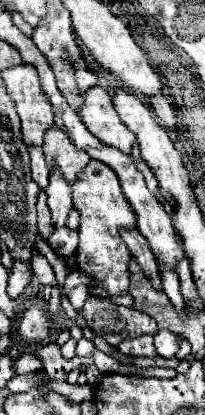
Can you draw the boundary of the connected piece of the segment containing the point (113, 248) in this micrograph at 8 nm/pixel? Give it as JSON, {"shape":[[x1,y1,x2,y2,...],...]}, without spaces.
{"shape":[[94,161,86,165,78,183,72,187,74,207,80,213,80,245,76,249,76,267,92,279,94,285,106,289,108,295,124,295,130,287,130,251,120,237,122,229,136,229,136,213,122,195,118,175,106,163]]}

